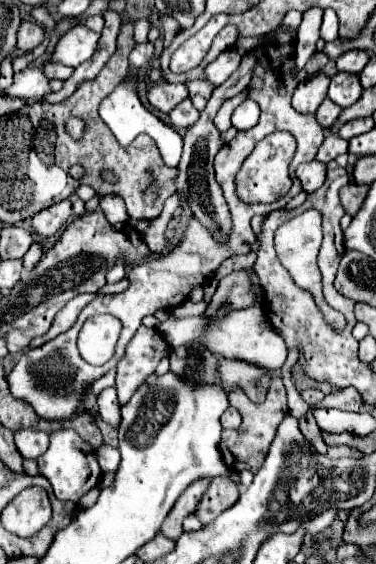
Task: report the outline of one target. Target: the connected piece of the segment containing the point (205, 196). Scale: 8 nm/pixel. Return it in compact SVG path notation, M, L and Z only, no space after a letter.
M251 50L243 56L241 60L241 66L237 68L237 72L233 72L221 86L217 86L217 90L213 92L213 98L209 98L209 106L201 112L201 118L197 120L197 124L193 124L187 134L185 134L185 146L183 146L183 158L177 166L177 176L175 176L175 186L177 186L177 196L179 196L179 202L189 206L193 216L213 234L213 238L217 242L225 242L231 234L231 214L229 214L229 208L227 208L227 202L223 198L223 190L221 186L217 184L215 180L215 170L213 170L213 158L215 154L221 150L223 146L223 140L221 140L221 134L219 130L213 126L213 118L217 114L217 110L221 108L221 104L227 100L227 98L233 98L237 96L241 90L245 90L251 82L251 74L253 74L253 68L257 64L257 54Z

